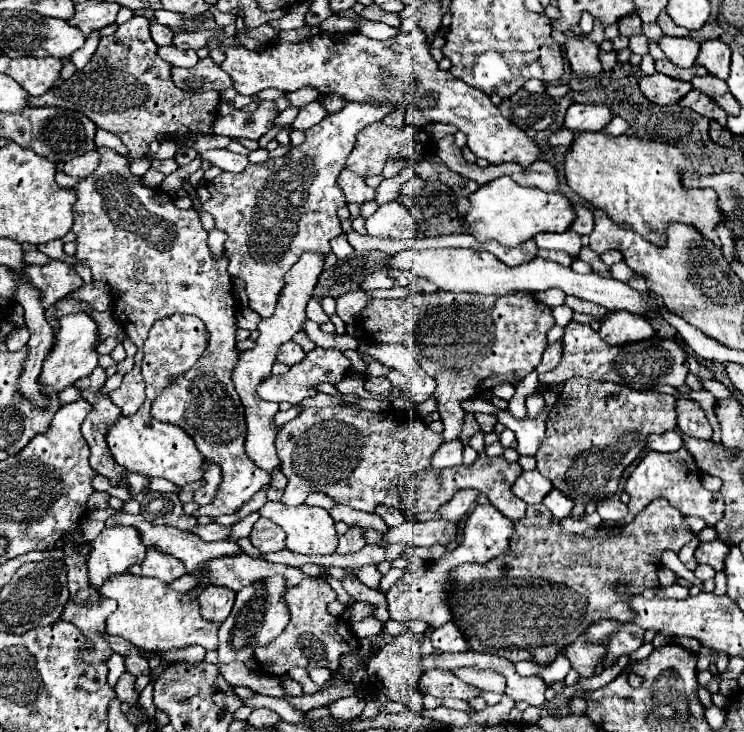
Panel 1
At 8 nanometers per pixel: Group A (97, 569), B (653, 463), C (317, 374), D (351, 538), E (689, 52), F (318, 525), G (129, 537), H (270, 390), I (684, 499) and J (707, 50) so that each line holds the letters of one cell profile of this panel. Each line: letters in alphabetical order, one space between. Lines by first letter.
A G
B I
C H
D
E
F
J

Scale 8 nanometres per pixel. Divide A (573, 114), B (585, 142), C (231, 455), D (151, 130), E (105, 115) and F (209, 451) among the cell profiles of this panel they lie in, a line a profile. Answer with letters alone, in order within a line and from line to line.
A
B
C F
D E

